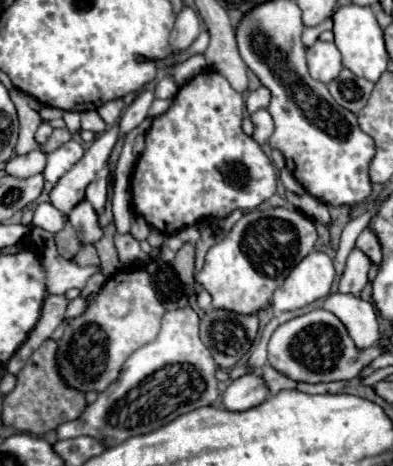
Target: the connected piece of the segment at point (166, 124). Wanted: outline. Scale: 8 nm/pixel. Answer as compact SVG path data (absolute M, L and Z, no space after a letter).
M209 70L209 72L203 72L199 76L195 76L191 82L183 84L179 88L179 92L175 94L173 98L173 104L169 106L169 110L165 114L161 114L159 118L153 120L147 136L145 136L145 150L143 154L139 156L139 162L135 166L135 172L133 172L133 178L131 178L131 196L133 196L133 206L135 206L135 212L139 216L145 218L145 222L149 226L153 226L155 230L159 230L161 234L173 234L185 226L193 226L195 220L201 220L201 218L227 218L233 210L243 210L243 212L249 212L249 210L255 210L257 206L261 206L265 200L269 200L275 192L277 192L277 168L275 164L271 162L271 158L265 156L265 152L261 150L261 146L243 134L241 130L241 120L243 120L243 110L245 110L245 100L243 96L231 88L231 84L215 70Z

